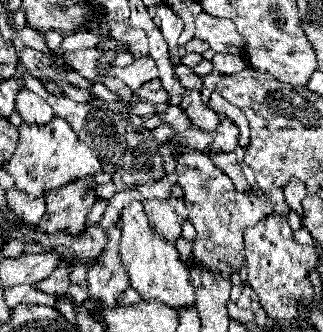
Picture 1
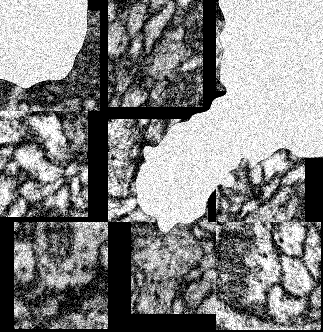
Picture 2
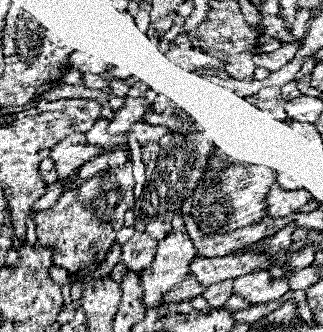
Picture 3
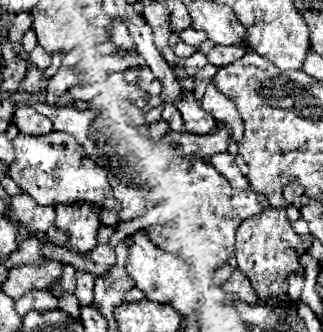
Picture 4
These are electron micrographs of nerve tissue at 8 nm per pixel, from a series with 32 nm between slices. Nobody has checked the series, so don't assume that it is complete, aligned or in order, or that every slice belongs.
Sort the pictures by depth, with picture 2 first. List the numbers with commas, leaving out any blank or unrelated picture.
2, 3, 1, 4

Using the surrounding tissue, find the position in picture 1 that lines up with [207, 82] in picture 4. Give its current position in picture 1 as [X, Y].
[211, 85]

